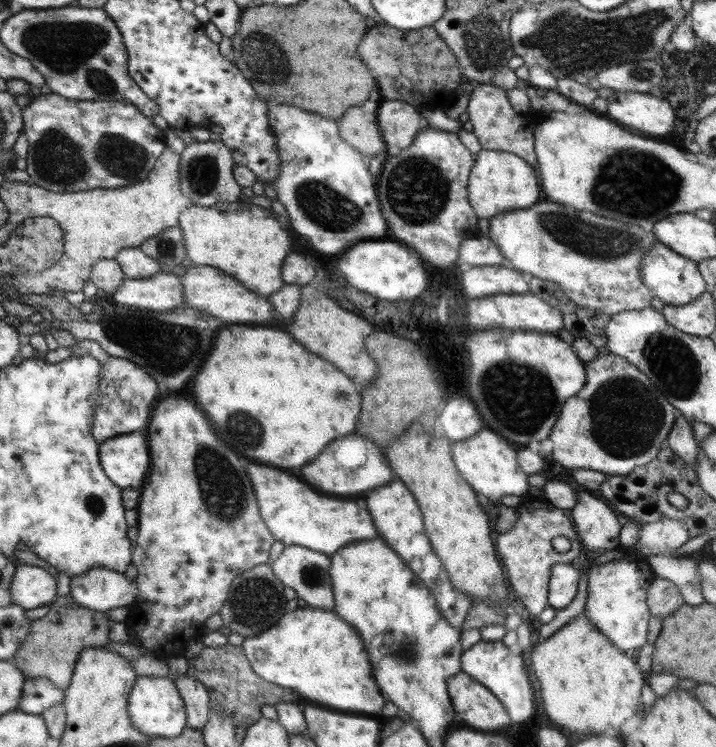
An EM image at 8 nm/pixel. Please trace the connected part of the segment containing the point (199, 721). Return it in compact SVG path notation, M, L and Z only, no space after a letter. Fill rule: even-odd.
M186 674L179 675L172 681L184 702L186 726L199 731L210 711L210 698L206 686Z

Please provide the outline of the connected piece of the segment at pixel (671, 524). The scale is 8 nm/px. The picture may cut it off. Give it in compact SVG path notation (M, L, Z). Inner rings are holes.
M662 518L655 522L641 524L637 542L649 548L652 554L666 553L679 548L688 540L686 528L676 520Z

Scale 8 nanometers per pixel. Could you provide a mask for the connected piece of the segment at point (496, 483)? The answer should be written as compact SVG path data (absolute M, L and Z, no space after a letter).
M479 430L473 438L455 442L451 447L454 465L474 492L483 494L491 502L500 501L502 496L523 496L528 489L527 475L515 460L515 448L489 430Z

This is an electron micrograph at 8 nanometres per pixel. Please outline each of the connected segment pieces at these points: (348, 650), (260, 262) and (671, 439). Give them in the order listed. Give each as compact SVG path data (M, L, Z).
M313 608L287 610L275 628L244 638L240 647L259 678L281 688L291 688L309 702L365 714L375 714L385 704L371 680L371 666L357 632L333 612Z
M240 200L217 203L211 207L192 204L179 213L177 225L182 232L187 260L191 260L195 265L216 268L227 276L232 276L247 290L259 296L269 296L271 292L275 292L283 284L280 277L280 268L283 258L290 253L291 244L289 244L287 231L281 228L279 222L276 219L273 220L273 217L270 216L261 218L257 212L253 212L257 208L259 207Z
M675 414L675 420L665 444L685 462L686 465L693 465L699 452L699 444L695 443L693 432L689 421L683 415Z

